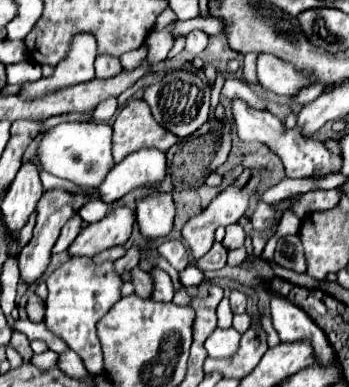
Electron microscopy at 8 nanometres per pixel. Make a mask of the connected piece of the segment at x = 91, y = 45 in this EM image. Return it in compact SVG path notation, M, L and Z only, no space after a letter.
M78 32L70 42L68 54L54 68L54 74L48 78L42 76L40 80L34 80L34 82L24 82L18 96L22 100L36 100L46 96L48 92L56 92L60 88L88 82L94 78L94 60L96 60L94 34Z

